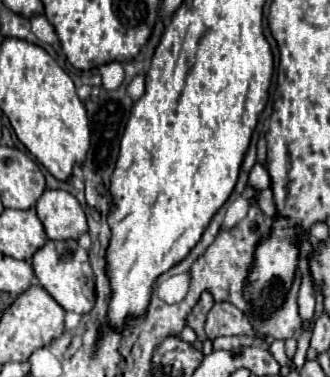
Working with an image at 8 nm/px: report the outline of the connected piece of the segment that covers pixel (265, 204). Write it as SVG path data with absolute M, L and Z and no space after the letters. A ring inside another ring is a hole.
M262 190L262 192L258 194L258 206L260 206L260 210L262 210L268 218L272 218L272 216L276 214L276 208L274 208L274 204L272 204L272 192L270 192L270 190Z

